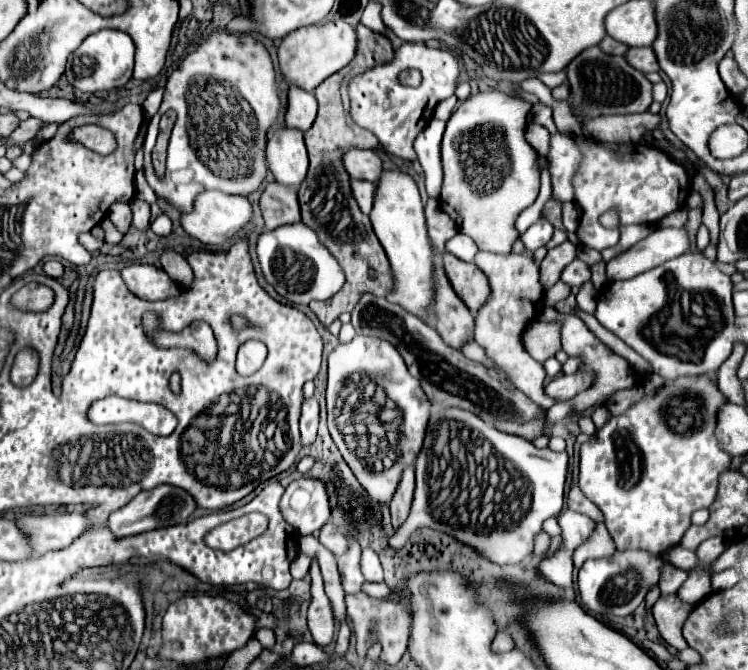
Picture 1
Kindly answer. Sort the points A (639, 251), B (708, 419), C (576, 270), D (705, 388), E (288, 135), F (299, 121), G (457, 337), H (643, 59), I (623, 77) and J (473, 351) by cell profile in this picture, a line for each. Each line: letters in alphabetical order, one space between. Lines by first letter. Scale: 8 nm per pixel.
A
B D
C
E
F
G
H
I
J

